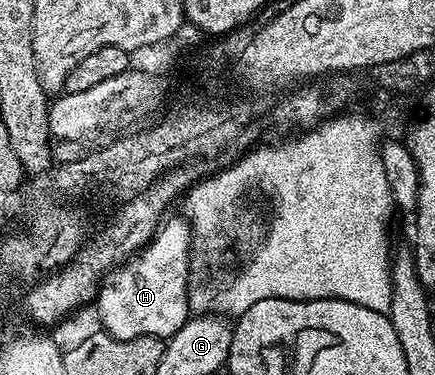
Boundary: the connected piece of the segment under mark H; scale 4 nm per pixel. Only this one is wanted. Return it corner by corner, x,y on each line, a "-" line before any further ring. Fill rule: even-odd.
183,218
166,224
135,256
119,265
99,285
94,307
100,315
99,327
109,336
119,340
133,340
143,336
169,338
190,319
188,281
192,228

